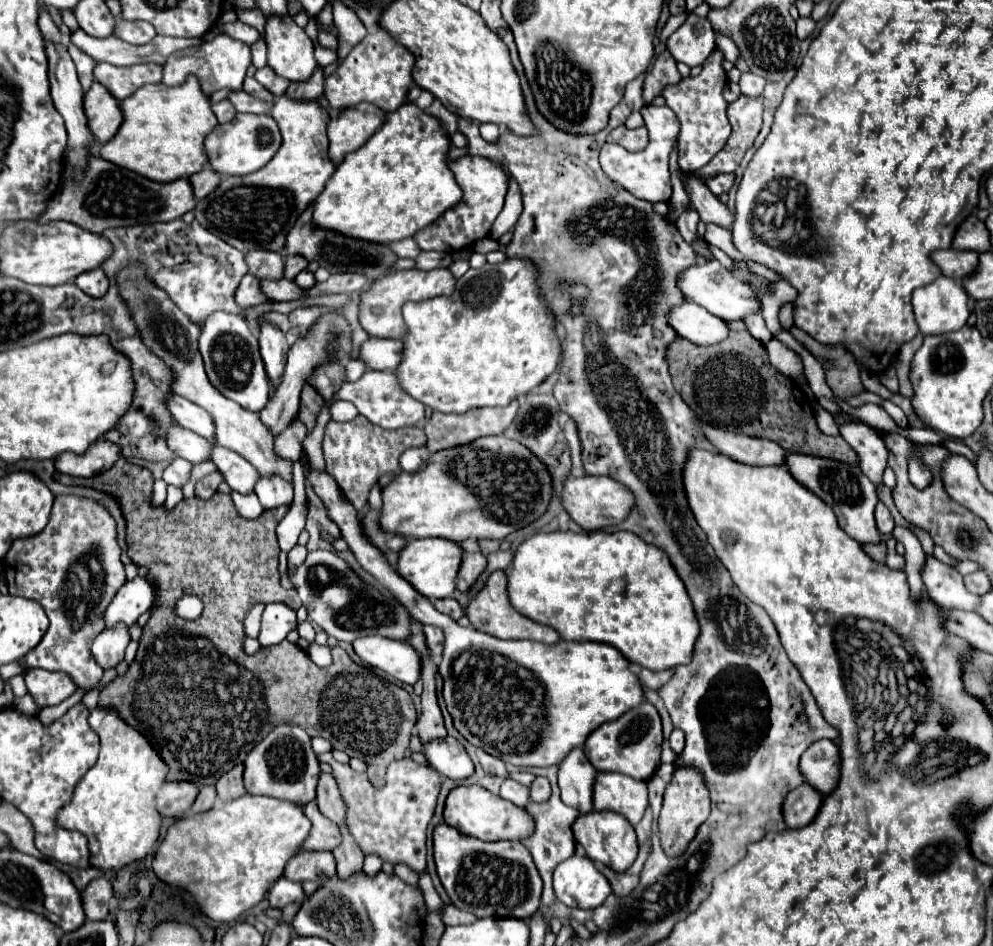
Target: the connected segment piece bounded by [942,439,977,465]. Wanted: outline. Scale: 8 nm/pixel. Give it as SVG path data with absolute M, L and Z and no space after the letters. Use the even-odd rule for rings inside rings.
M947 439L942 442L942 446L947 448L953 454L966 456L974 465L976 465L977 454L963 442L956 439Z

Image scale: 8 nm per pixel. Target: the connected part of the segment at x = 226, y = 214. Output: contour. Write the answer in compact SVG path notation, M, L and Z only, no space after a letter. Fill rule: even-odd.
M283 96L277 98L277 102L273 104L271 116L279 124L283 136L283 144L279 152L273 156L273 160L267 166L259 168L257 172L245 176L225 176L219 188L211 192L211 196L199 200L197 208L193 210L195 220L199 224L203 224L209 232L215 232L215 236L219 236L223 242L231 244L233 248L239 248L239 252L249 252L249 250L279 252L279 248L283 248L283 240L287 238L287 232L293 228L299 214L313 204L315 196L319 196L319 192L325 188L325 182L335 172L335 164L327 156L329 114L319 104L319 100L293 100L289 96Z

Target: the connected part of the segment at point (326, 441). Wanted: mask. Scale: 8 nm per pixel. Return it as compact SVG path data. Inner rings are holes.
M357 416L351 422L329 420L323 436L323 456L327 464L327 474L337 482L343 496L355 506L361 508L367 502L371 486L387 472L399 472L399 456L407 448L425 446L425 432L417 426L407 426L399 430L385 430L371 424L367 418Z

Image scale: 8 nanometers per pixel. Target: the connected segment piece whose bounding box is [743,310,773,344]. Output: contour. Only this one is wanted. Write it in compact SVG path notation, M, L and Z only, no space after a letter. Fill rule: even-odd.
M757 310L757 312L753 312L753 314L747 314L747 316L743 318L743 322L745 322L747 330L749 330L759 342L767 344L767 340L773 338L771 332L767 330L767 326L765 326L765 320L763 320L763 316L761 316L761 310Z

